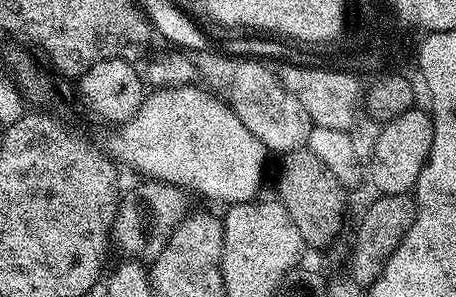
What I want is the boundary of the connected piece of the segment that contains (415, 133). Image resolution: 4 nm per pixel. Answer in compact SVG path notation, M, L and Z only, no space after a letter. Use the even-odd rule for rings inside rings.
M416 106L405 110L405 114L397 114L397 118L386 121L371 148L371 164L369 160L369 180L375 183L375 192L385 196L402 196L414 189L417 178L429 158L429 150L433 150L433 122L430 111Z

